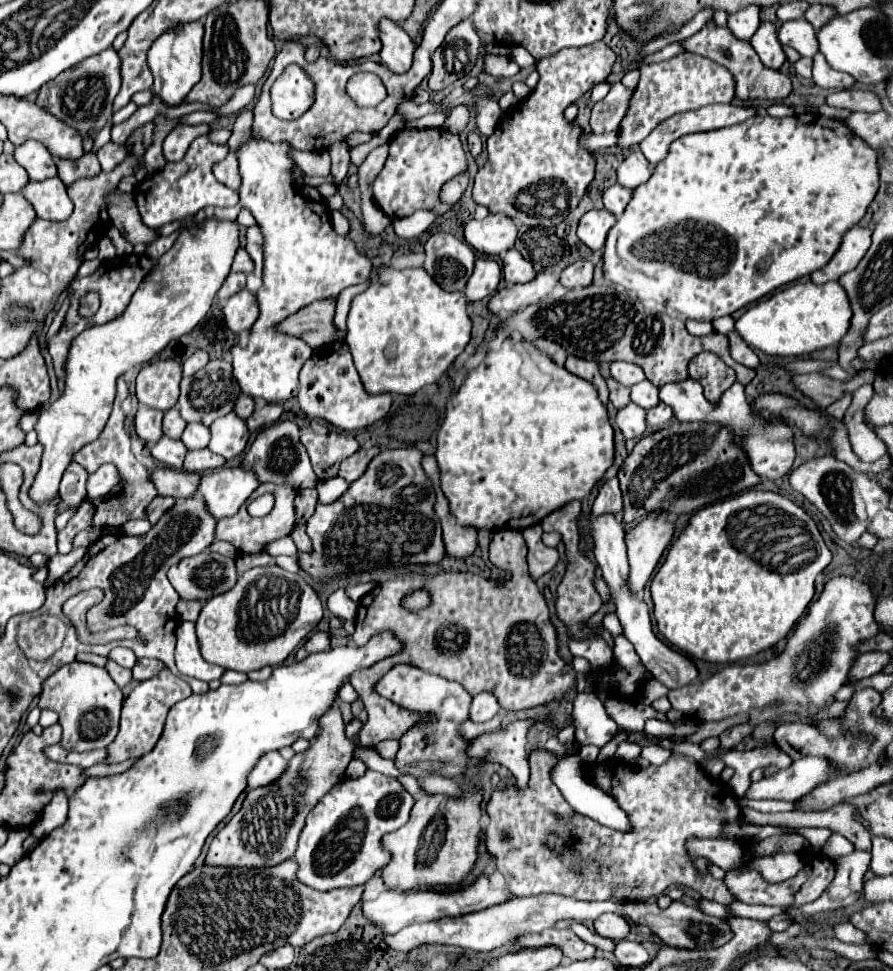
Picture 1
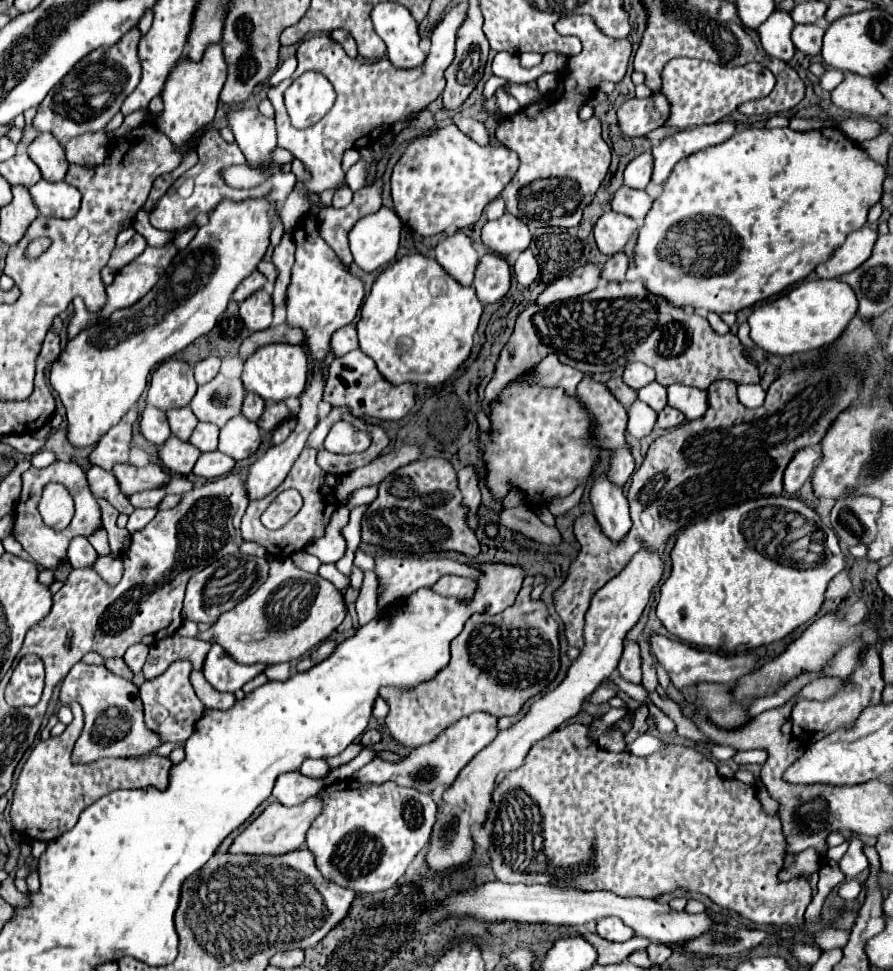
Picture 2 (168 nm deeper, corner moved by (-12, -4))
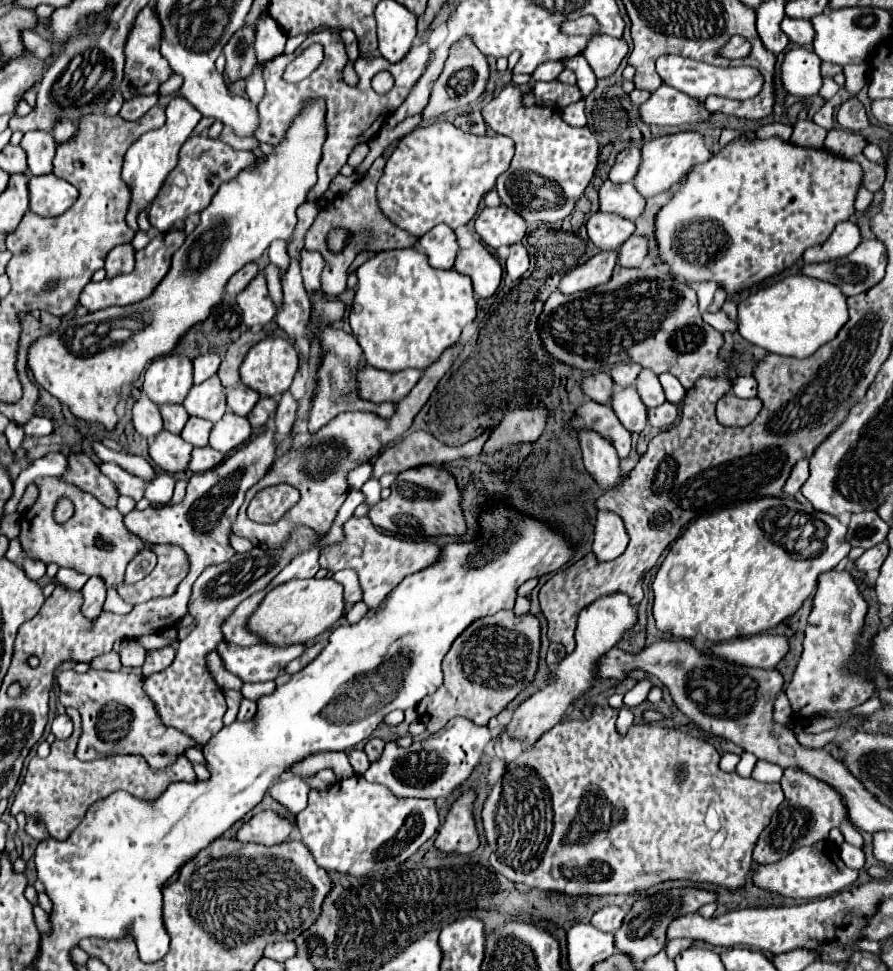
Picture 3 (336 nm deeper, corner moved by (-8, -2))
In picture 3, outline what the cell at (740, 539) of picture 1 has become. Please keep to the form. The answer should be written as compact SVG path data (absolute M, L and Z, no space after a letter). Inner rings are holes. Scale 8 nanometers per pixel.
M758 498L758 500L748 500L738 503L732 508L720 510L718 514L710 514L710 516L702 516L696 518L694 522L687 525L684 534L670 546L670 552L666 556L666 560L662 562L656 580L652 584L654 590L654 620L656 620L656 628L662 632L668 632L676 638L684 638L684 640L692 640L694 636L704 636L710 642L724 642L736 636L752 636L752 634L760 634L766 632L774 626L778 626L782 620L790 618L792 614L796 614L802 608L802 602L816 590L818 586L818 576L824 572L830 572L838 566L840 560L844 560L850 552L850 544L846 540L846 526L840 524L834 516L824 514L824 512L812 512L812 516L802 510L802 504L792 500L792 498Z

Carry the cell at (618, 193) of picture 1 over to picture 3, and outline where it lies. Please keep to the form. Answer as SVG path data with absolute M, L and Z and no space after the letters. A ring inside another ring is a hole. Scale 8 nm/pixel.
M606 180L600 188L600 210L612 212L628 220L636 220L644 212L644 196L634 188L632 182L628 184L614 184Z

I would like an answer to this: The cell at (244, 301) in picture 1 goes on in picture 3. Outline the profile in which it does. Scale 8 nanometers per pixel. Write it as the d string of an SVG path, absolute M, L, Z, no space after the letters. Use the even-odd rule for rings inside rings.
M258 274L256 280L252 280L244 292L240 292L240 296L236 296L235 303L240 306L241 318L248 328L266 326L276 314L276 306L268 296L266 278L262 274Z

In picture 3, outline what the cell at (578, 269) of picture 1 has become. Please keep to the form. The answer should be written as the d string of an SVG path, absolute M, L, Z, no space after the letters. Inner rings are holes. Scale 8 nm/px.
M632 236L618 250L618 264L624 268L636 268L648 254L648 242L642 236Z

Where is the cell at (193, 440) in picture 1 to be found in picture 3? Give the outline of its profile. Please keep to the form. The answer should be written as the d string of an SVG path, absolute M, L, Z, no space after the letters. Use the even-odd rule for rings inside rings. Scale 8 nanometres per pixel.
M190 418L182 430L182 438L200 448L200 446L208 446L208 436L210 436L210 430L212 430L212 422L208 420L196 420L196 418Z

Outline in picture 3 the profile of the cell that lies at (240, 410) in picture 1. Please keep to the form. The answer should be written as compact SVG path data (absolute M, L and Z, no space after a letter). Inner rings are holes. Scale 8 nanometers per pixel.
M240 384L234 390L228 390L226 396L228 396L228 408L238 416L248 416L256 406L256 402L260 400L260 394L244 384Z

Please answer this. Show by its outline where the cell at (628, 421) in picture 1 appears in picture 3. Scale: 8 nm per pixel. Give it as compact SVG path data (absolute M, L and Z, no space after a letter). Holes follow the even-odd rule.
M618 388L612 396L612 404L610 404L616 412L616 416L620 418L622 426L630 432L642 432L646 422L646 406L640 400L636 388Z

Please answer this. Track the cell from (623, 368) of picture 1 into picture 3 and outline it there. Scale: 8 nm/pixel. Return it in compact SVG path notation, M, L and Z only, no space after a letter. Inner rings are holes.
M618 364L616 368L612 368L612 380L616 386L620 388L628 388L628 386L634 386L636 384L636 378L638 374L642 372L642 366L640 364Z

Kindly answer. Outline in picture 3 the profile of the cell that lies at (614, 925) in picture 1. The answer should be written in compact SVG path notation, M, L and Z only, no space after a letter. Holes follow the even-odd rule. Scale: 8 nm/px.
M604 906L592 916L592 926L602 932L616 932L624 920L624 912L618 906Z

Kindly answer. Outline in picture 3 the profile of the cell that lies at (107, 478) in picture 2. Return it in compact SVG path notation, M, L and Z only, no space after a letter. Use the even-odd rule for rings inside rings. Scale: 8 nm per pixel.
M106 462L100 464L100 472L114 482L116 492L118 492L120 496L130 496L130 498L134 498L136 502L142 498L144 488L146 488L144 480L140 480L140 478L128 474L128 472L124 472L124 470L122 470L120 466L116 466L116 464L106 464Z

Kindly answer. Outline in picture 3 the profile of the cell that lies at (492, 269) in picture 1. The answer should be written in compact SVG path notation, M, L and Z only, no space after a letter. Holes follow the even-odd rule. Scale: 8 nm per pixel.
M476 242L468 250L460 250L456 258L456 270L464 276L470 276L474 292L480 298L490 298L500 286L502 268L498 260L488 252L488 248L480 242Z

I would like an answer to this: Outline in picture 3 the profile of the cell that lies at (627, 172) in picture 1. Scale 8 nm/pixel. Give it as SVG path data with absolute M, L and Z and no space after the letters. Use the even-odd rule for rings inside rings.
M626 148L616 156L616 164L610 170L612 182L632 182L638 174L642 162L640 148Z

